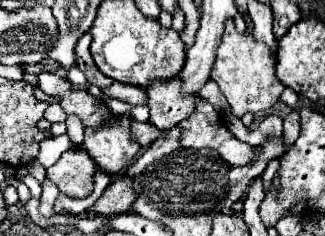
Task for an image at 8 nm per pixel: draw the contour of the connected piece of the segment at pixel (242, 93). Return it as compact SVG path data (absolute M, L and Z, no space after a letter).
M233 19L225 23L225 33L217 51L211 79L227 97L231 113L235 117L243 117L245 113L261 113L269 109L283 91L283 85L275 77L275 59L271 59L269 49L265 49L265 45L257 45L257 41L253 41L253 35L237 33Z

